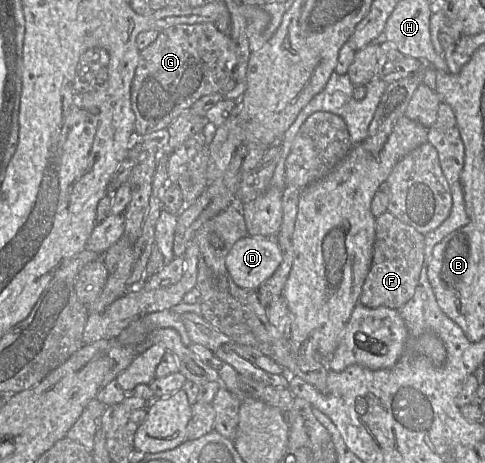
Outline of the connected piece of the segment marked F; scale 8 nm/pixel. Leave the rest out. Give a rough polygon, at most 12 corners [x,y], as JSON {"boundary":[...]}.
{"boundary":[[389,212],[375,220],[359,303],[398,310],[414,295],[425,237]]}

